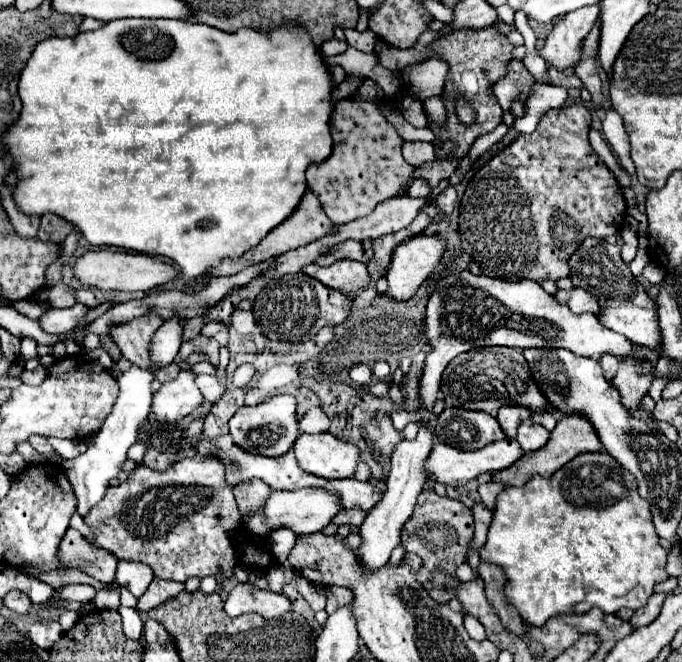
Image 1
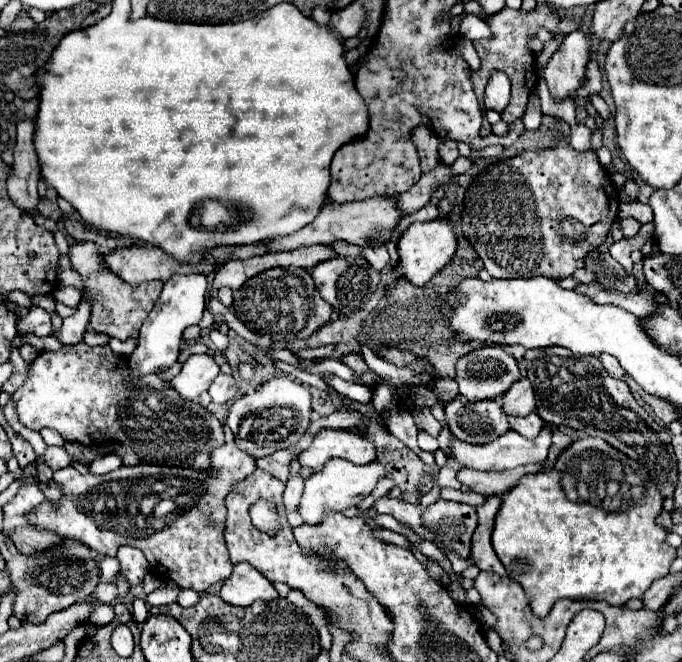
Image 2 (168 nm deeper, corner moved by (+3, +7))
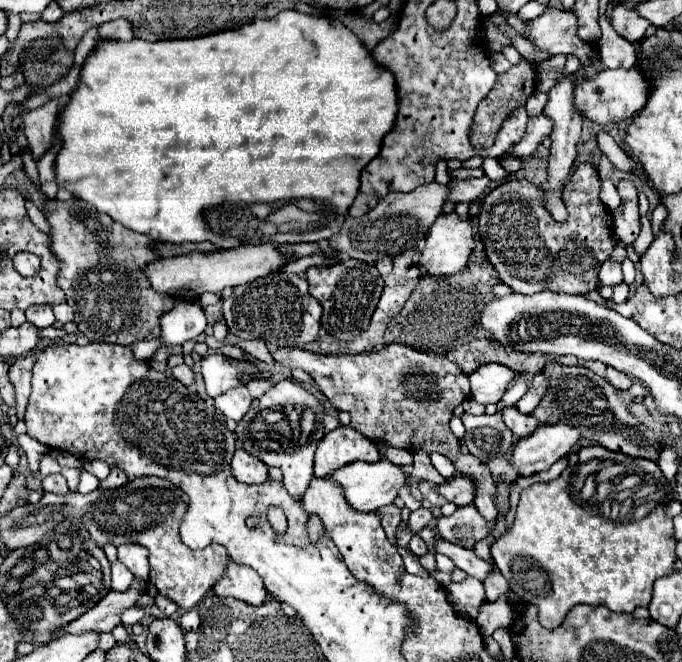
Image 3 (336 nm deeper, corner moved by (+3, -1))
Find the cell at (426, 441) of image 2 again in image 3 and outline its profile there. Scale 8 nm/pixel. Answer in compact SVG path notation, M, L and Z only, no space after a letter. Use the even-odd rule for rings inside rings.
M432 454L430 456L432 458L432 464L434 464L434 468L448 480L448 478L452 478L454 474L456 474L456 468L454 468L454 464L446 458L446 456L442 456L442 454Z

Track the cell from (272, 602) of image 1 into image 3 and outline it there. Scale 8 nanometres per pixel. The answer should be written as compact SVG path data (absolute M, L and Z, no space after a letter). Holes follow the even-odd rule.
M228 560L226 574L212 586L214 594L220 598L232 596L238 600L244 600L252 606L260 606L266 598L268 592L260 580L260 576L244 564L238 564L234 560Z

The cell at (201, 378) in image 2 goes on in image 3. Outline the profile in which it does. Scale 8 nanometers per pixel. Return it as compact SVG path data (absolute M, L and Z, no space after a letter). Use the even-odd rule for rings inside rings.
M212 354L212 356L204 356L202 358L202 376L204 376L204 384L206 384L206 392L210 394L210 398L216 398L224 392L228 392L230 388L236 388L240 384L244 384L244 378L256 378L260 372L238 372L232 364L228 356L222 354Z

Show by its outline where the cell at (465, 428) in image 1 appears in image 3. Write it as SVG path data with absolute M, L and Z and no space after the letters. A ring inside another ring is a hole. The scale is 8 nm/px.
M500 412L496 414L480 414L470 416L462 414L462 422L466 426L464 444L480 460L504 458L514 444L514 434L506 428Z

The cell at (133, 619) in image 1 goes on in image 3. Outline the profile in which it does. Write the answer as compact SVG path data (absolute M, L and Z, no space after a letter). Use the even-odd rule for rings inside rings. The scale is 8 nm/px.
M114 562L112 564L112 588L114 590L124 590L124 588L128 588L128 584L130 584L130 580L132 580L134 576L132 576L132 572L122 564L122 562Z

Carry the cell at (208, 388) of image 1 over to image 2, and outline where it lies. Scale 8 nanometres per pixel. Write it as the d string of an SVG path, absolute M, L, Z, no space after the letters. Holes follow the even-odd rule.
M218 374L214 378L214 382L210 384L208 392L212 396L212 402L224 404L224 402L232 400L234 394L236 394L236 380L232 376L228 376L228 374Z

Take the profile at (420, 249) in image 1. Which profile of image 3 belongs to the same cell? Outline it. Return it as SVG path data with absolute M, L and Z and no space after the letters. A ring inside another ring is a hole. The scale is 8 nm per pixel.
M456 212L440 214L432 232L426 236L426 248L418 266L430 276L448 276L460 272L474 252L474 228Z

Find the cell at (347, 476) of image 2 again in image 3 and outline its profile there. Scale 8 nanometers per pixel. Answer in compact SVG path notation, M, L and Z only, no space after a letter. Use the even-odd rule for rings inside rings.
M380 458L378 462L370 464L370 462L352 462L340 470L336 470L330 478L334 478L346 494L346 500L352 502L352 508L360 510L360 512L374 512L382 506L394 504L398 490L406 484L406 474L400 466L392 464L388 458Z

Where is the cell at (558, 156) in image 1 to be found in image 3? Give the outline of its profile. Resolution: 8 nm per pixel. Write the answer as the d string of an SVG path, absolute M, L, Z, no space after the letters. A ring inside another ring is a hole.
M580 164L564 186L568 220L556 224L542 206L544 192L528 180L508 180L482 198L478 234L486 246L488 260L500 280L514 292L536 294L542 290L564 294L586 294L600 286L598 270L612 256L612 214L600 202L600 178L592 164Z

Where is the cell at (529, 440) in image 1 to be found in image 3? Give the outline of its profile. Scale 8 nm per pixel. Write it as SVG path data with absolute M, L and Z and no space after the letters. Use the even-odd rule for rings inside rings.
M516 406L504 408L504 410L500 410L500 414L502 414L504 424L514 432L516 438L526 438L526 436L530 436L530 434L536 430L536 426L538 426L538 420L536 420L534 416L522 414Z

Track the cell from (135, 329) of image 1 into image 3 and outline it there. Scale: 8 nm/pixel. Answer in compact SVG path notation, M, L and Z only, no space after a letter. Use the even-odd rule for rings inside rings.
M74 198L68 202L48 200L44 206L44 216L50 224L50 250L58 260L58 286L66 294L66 302L72 306L76 314L76 326L78 330L90 340L90 342L110 342L118 346L130 346L138 340L152 340L160 336L160 318L170 312L176 304L174 296L158 294L152 290L150 280L144 274L144 268L158 260L160 256L152 250L156 240L150 236L132 232L124 228L122 224L112 222L106 214L98 212L90 204L84 204L84 200Z

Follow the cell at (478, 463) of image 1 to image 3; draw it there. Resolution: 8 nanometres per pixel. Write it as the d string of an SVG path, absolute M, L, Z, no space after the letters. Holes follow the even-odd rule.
M568 422L540 426L534 434L516 442L512 466L520 472L520 476L548 470L554 462L568 456L578 440L580 430Z

